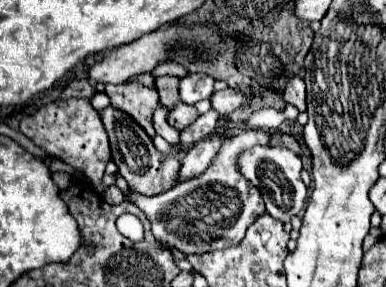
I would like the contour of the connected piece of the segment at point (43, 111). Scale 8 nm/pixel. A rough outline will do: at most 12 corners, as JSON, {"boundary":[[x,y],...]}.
{"boundary":[[85,98],[23,116],[39,148],[99,186],[111,160],[99,112]]}

